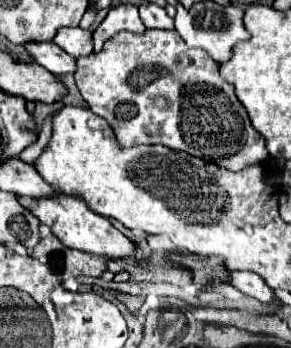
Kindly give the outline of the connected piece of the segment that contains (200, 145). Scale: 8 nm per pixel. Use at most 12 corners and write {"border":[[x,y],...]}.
{"border":[[175,30],[119,32],[77,88],[121,146],[231,172],[269,158],[233,84]]}

